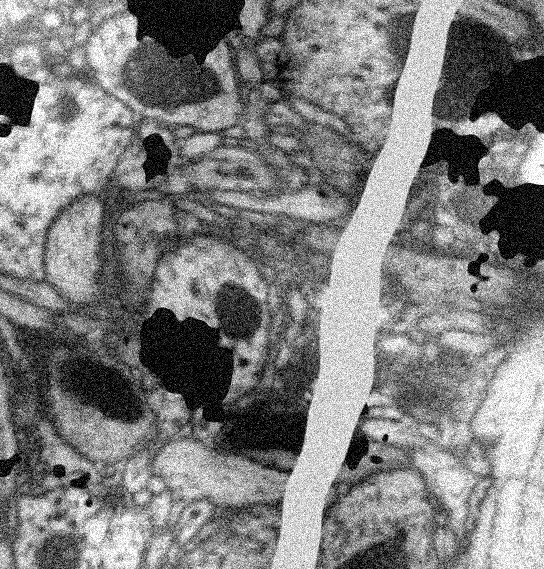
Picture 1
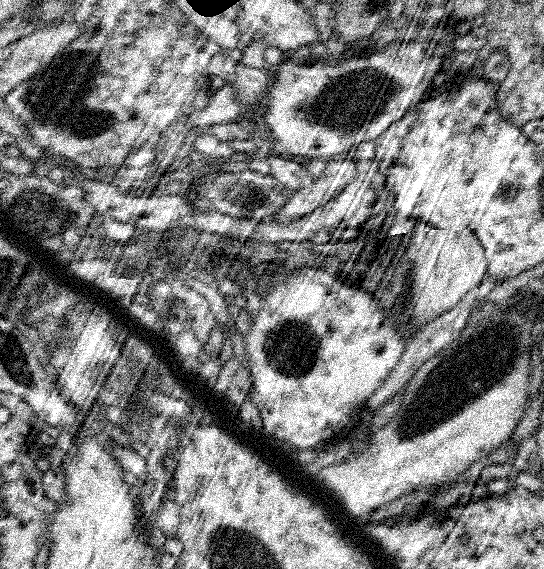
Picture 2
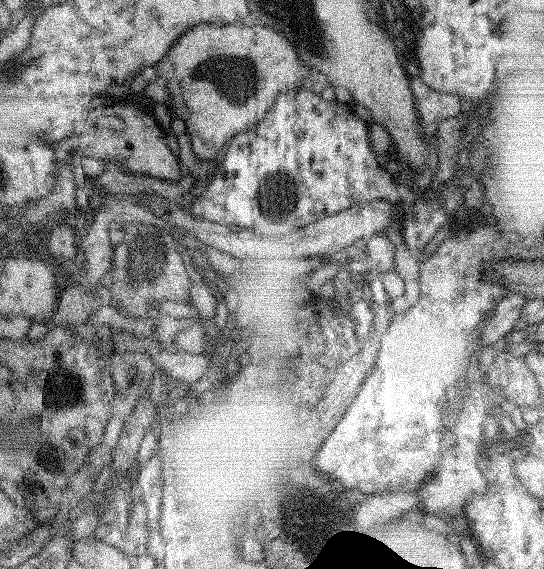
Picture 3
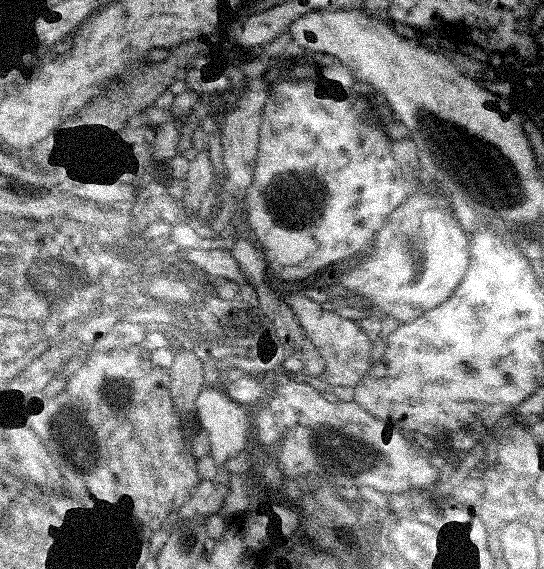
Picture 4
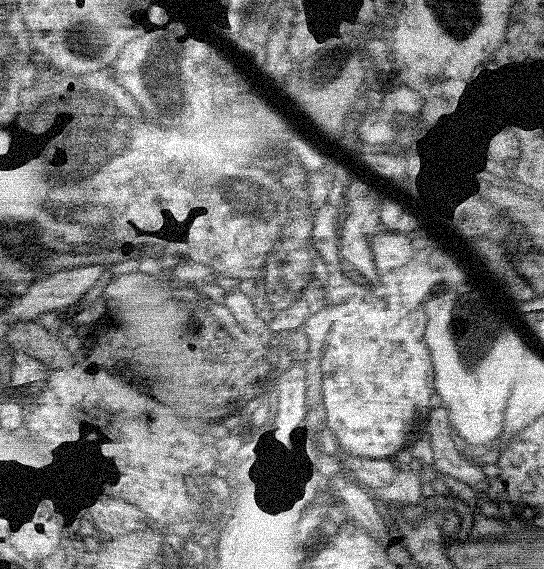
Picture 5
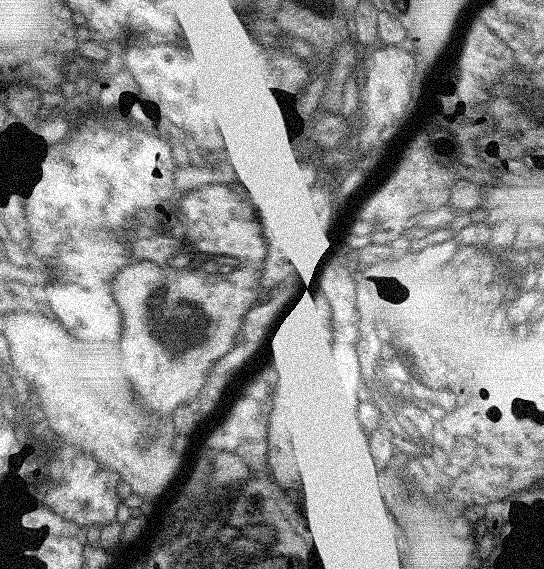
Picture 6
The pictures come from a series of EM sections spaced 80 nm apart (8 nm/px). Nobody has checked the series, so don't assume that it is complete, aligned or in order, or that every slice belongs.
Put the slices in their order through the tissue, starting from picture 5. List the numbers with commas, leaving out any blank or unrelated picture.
5, 6, 3, 4, 2, 1

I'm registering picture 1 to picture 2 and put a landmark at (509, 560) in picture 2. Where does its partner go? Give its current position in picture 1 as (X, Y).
(66, 555)

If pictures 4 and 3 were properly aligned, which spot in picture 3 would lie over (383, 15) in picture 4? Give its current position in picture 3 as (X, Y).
(431, 97)

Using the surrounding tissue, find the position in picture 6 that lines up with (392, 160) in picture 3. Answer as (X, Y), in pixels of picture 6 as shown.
(215, 455)

